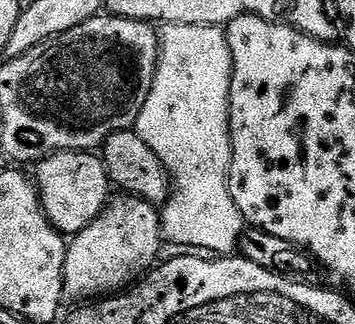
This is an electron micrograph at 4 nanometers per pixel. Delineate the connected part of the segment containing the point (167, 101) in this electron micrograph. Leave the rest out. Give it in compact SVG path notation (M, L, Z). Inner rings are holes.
M168 24L160 34L160 63L156 65L154 84L142 112L138 112L136 135L149 146L150 152L162 160L170 179L168 201L162 206L162 238L184 246L188 252L207 252L212 256L228 256L240 245L246 223L234 196L230 196L228 177L232 163L230 136L230 80L232 57L228 35L219 26L182 26Z

